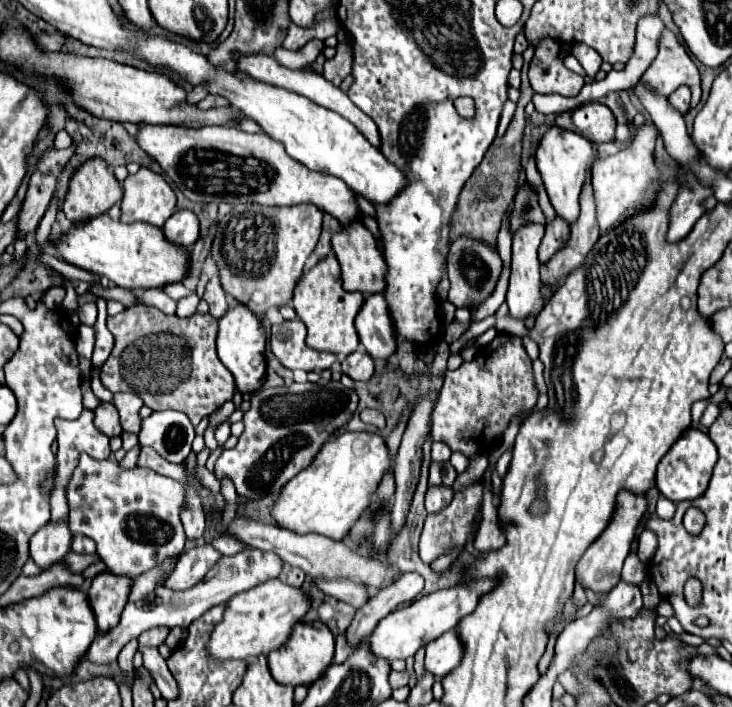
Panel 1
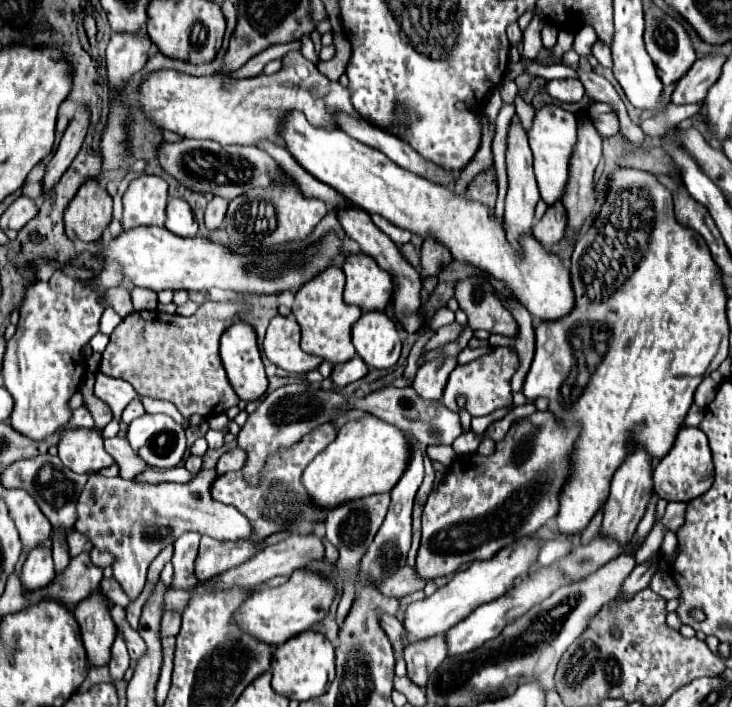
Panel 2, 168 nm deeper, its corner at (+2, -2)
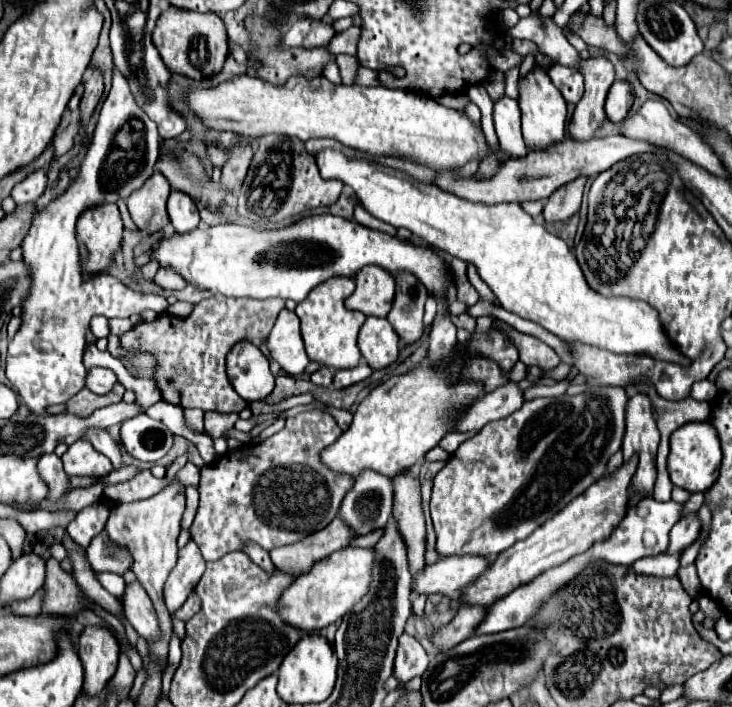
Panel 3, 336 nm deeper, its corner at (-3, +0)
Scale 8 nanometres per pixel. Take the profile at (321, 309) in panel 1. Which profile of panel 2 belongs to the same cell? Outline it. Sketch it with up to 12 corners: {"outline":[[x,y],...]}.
{"outline":[[329,267],[295,293],[301,349],[333,365],[355,357],[363,313]]}

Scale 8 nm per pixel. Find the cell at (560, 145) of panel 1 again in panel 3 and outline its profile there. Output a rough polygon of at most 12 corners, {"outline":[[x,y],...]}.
{"outline":[[542,69],[520,81],[532,151],[564,141],[566,101]]}

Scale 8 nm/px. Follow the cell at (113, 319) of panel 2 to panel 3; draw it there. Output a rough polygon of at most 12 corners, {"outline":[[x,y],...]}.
{"outline":[[94,317],[90,329],[98,339],[110,335],[106,317]]}

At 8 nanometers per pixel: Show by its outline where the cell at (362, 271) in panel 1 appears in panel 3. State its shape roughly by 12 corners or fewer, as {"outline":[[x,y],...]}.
{"outline":[[378,265],[354,277],[346,307],[386,317],[394,277]]}

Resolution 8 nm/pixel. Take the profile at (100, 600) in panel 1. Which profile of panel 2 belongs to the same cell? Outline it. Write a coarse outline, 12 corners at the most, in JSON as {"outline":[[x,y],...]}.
{"outline":[[105,595],[73,609],[91,667],[111,661],[117,627]]}

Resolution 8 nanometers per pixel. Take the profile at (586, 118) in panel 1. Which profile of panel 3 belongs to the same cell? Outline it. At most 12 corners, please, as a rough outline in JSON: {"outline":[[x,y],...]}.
{"outline":[[616,81],[606,97],[606,117],[620,123],[634,93],[630,83]]}

